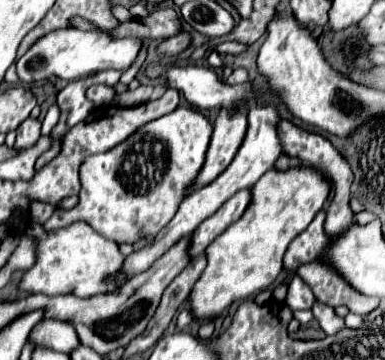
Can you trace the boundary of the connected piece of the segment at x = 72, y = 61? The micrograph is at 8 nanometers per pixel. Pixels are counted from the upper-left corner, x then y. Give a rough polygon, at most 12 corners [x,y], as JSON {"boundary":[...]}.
{"boundary":[[75,27],[41,37],[19,61],[25,83],[127,71],[141,39]]}

